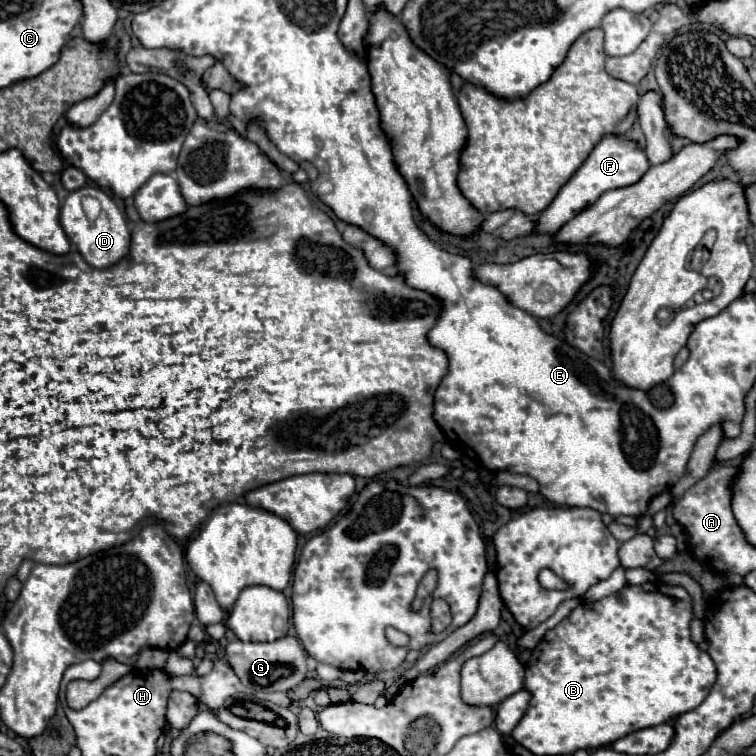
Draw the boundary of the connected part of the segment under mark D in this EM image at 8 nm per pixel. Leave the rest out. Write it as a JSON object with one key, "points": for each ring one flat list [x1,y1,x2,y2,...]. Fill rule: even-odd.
{"points":[[85,185,77,191,71,191,65,199,65,203,61,205,61,225,69,237,69,241,73,241,77,245,77,251,83,255,83,259,93,265,93,267,109,267,113,263,117,263,117,259,125,257,129,253,129,243,131,243,131,233,127,227,127,219,125,215,119,211,119,207,113,203,113,199,103,193,99,187,93,185],[91,195,95,199,99,199,101,203,101,215,91,223,87,221,83,209,81,209,81,197]]}

